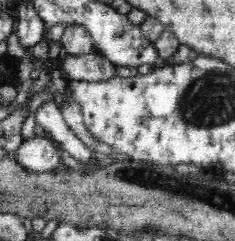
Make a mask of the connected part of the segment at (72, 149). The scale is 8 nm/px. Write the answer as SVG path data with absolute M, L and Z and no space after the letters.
M52 101L44 102L36 112L36 123L39 129L46 130L69 154L88 163L95 158L95 152L91 151L86 144L68 127L63 113Z

